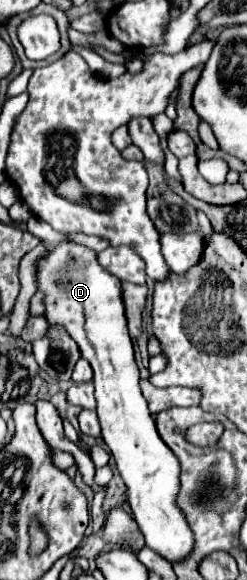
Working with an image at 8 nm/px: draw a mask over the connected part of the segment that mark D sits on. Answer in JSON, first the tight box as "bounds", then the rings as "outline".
{"bounds":[35,240,193,562],"outline":[[[71,240],[49,246],[47,258],[35,266],[45,306],[43,316],[47,318],[49,328],[63,326],[67,334],[75,338],[81,356],[95,372],[93,384],[103,440],[109,446],[117,470],[127,486],[129,506],[145,536],[145,544],[165,560],[177,562],[193,550],[193,534],[177,506],[181,468],[171,448],[159,438],[147,400],[139,390],[139,368],[135,364],[133,344],[127,332],[121,280],[99,266],[97,254],[91,248]]]}

